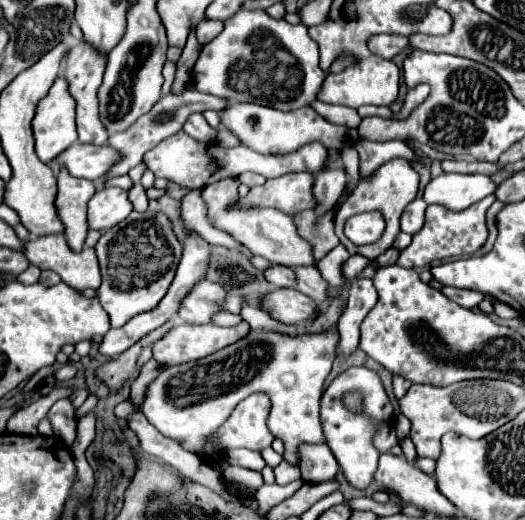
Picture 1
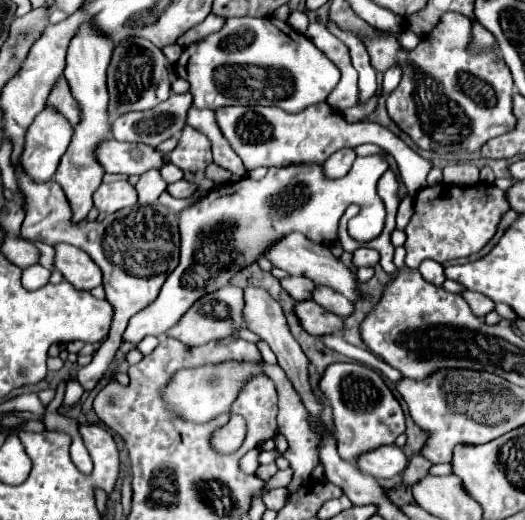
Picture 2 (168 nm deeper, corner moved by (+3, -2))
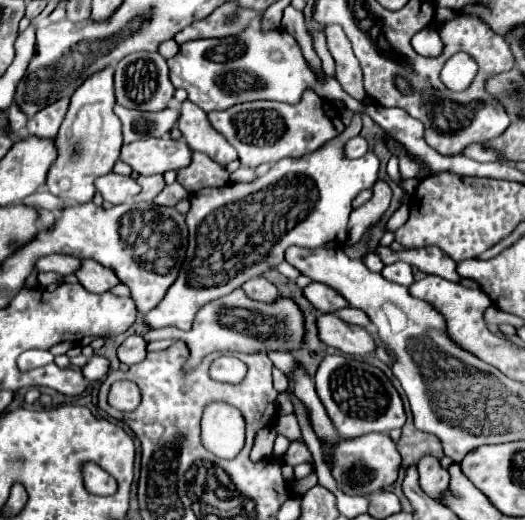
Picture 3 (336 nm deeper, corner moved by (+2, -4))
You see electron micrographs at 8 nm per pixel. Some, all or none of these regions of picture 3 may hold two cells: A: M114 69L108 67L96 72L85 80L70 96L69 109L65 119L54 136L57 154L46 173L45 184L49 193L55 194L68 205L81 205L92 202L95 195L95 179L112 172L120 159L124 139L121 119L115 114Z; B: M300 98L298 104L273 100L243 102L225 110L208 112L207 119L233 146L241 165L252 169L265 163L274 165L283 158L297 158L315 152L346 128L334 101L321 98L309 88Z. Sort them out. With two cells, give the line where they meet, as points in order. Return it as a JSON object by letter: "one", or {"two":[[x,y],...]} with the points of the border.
{"A":"one","B":"one"}

